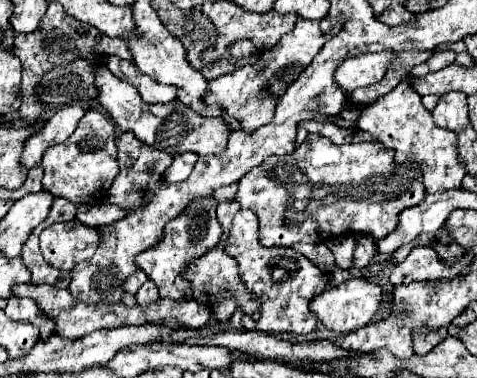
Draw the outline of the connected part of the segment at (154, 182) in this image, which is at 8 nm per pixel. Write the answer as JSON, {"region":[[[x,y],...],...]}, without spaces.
{"region":[[[124,131],[116,137],[116,147],[118,147],[116,159],[120,165],[120,173],[116,175],[116,179],[108,191],[108,201],[114,205],[120,205],[124,209],[140,209],[160,189],[160,183],[164,181],[164,171],[170,167],[172,157],[168,157],[168,153],[164,153],[164,151],[156,151],[156,149],[148,147],[130,131]]]}

